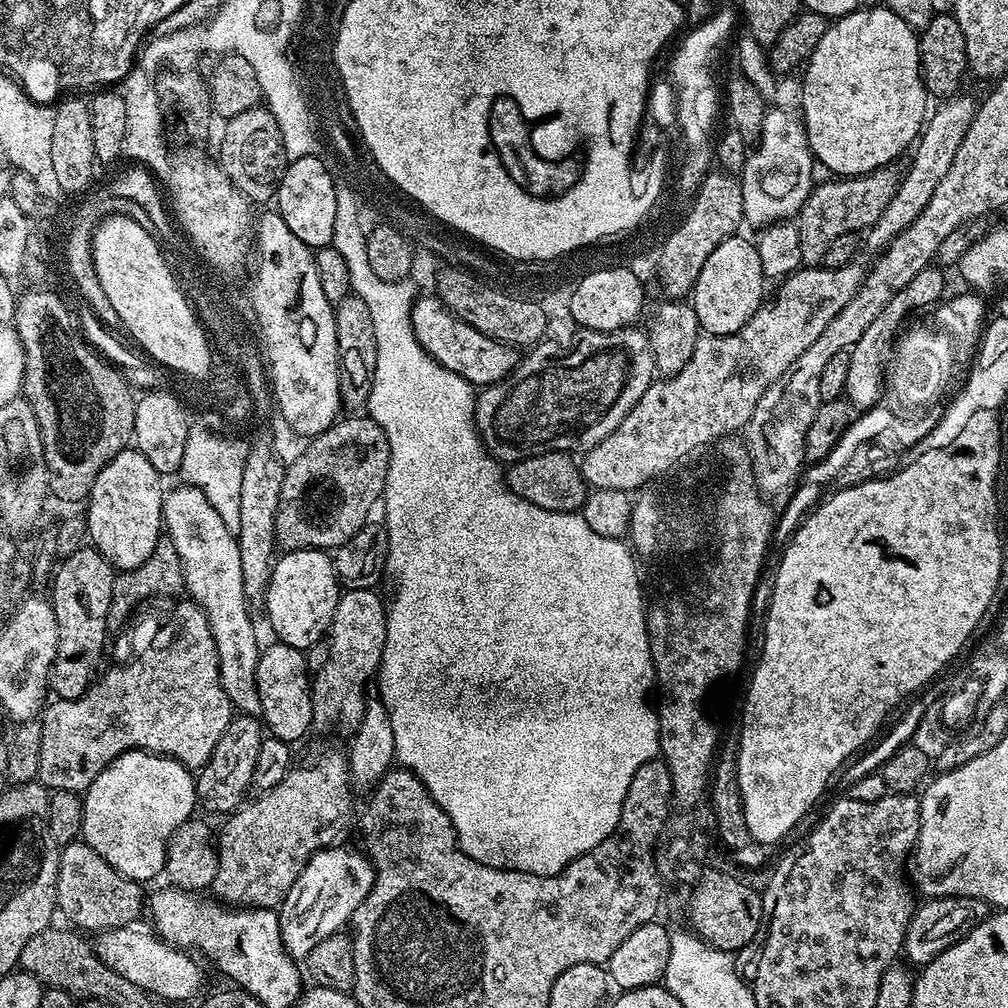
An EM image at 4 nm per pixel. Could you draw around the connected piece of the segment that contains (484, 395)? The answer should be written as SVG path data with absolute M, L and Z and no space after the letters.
M640 326L619 328L613 332L579 333L581 336L565 350L556 364L556 344L551 338L537 343L528 357L517 363L509 376L487 385L476 397L476 431L484 449L501 462L513 462L547 452L583 454L598 446L630 414L632 407L646 394L657 375L649 333Z

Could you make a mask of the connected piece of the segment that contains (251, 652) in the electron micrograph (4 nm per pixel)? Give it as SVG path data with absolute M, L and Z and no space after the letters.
M191 486L176 488L164 497L163 531L174 542L184 571L184 592L196 601L206 614L216 649L220 655L220 681L233 709L245 716L259 717L262 702L258 698L256 667L262 644L256 641L253 613L248 607L242 586L242 558L236 534L229 530L218 510L210 506L206 494Z

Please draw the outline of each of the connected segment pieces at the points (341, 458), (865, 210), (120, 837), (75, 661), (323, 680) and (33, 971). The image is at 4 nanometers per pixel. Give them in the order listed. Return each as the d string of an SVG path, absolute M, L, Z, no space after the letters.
M348 414L337 419L322 434L311 437L304 453L284 469L282 494L276 511L276 539L284 550L316 548L335 550L342 546L366 523L369 523L372 507L377 507L386 486L386 474L390 466L390 446L384 431L367 414Z
M883 168L860 177L830 178L813 187L796 217L802 255L800 262L803 267L819 267L835 238L853 235L872 227L897 192L900 178L892 170Z
M137 750L122 753L83 793L82 839L126 878L147 882L164 872L168 840L197 811L193 773L171 756Z
M92 546L65 555L63 560L64 564L55 569L54 590L50 595L50 603L59 623L58 650L52 664L50 688L61 700L77 700L88 691L97 675L96 663L104 652L104 635L110 632L108 614L116 572Z
M349 588L341 591L332 625L326 633L330 654L326 658L326 666L315 672L311 681L312 722L315 731L351 734L362 722L366 703L364 683L368 676L377 675L386 642L386 600L378 593L376 588Z
M50 926L34 934L34 938L26 942L20 955L19 967L31 976L38 977L40 983L49 988L61 988L73 994L84 992L80 994L91 994L95 999L104 1002L111 992L112 975L115 971L100 961L94 954L93 945L89 941L87 944L80 937L83 935L79 931L71 927L68 927L69 929L56 927Z

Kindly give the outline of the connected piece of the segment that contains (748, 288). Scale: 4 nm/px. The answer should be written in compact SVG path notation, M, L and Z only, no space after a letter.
M737 234L726 238L718 250L706 258L706 266L702 266L702 274L698 274L698 282L690 293L690 303L697 312L701 329L709 336L740 333L742 326L746 326L760 305L765 303L766 277L762 270L762 258L758 258L755 243L742 237Z

